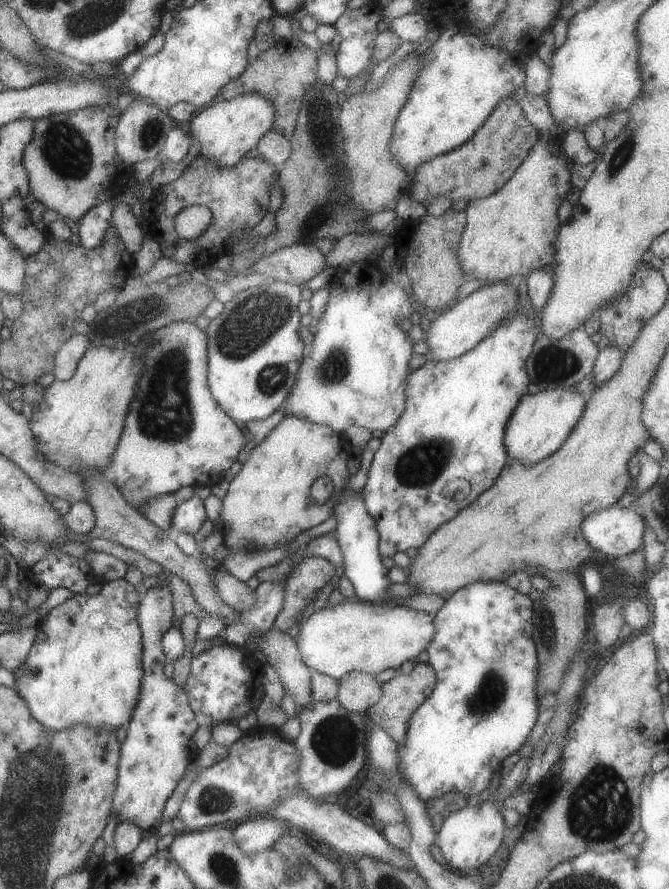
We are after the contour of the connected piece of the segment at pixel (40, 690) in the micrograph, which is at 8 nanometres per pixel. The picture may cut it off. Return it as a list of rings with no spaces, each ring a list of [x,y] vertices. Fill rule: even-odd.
[[[118,579],[110,582],[107,581],[106,584],[102,584],[100,594],[94,598],[86,598],[85,594],[75,594],[75,596],[72,596],[69,600],[67,599],[63,604],[52,608],[44,621],[38,624],[39,631],[37,632],[36,640],[34,640],[30,652],[24,659],[24,666],[22,666],[20,670],[16,670],[16,678],[18,680],[16,690],[18,690],[20,696],[26,701],[34,719],[36,719],[46,730],[57,733],[58,731],[71,729],[74,725],[82,723],[116,733],[120,726],[127,726],[132,720],[133,712],[138,704],[140,696],[142,677],[144,676],[143,636],[137,617],[140,596],[141,591],[139,588],[128,583],[126,579]]]

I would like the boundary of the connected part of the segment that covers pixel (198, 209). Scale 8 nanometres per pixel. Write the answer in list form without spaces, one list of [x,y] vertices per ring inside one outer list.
[[[190,205],[175,216],[176,232],[187,241],[202,236],[211,225],[212,211],[208,207]]]

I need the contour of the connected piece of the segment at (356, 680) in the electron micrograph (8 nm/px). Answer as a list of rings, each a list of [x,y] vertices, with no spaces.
[[[352,671],[341,678],[337,699],[346,710],[366,714],[382,695],[382,685],[374,675]]]

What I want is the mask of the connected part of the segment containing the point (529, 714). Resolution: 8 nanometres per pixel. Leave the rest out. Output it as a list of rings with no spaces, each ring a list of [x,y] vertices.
[[[505,581],[477,582],[469,584],[460,590],[457,590],[444,603],[440,611],[435,615],[434,624],[436,632],[434,638],[430,641],[427,651],[429,656],[429,665],[436,671],[437,681],[434,690],[428,698],[416,709],[416,712],[410,717],[409,729],[406,731],[405,741],[397,746],[397,761],[403,779],[416,791],[418,798],[428,803],[429,800],[439,799],[448,793],[458,793],[464,795],[467,799],[470,796],[478,796],[484,790],[490,788],[493,776],[502,770],[502,762],[508,756],[519,752],[524,746],[526,738],[538,718],[540,704],[537,707],[537,676],[539,660],[537,657],[537,648],[533,639],[533,616],[534,605],[529,595],[520,594]]]

